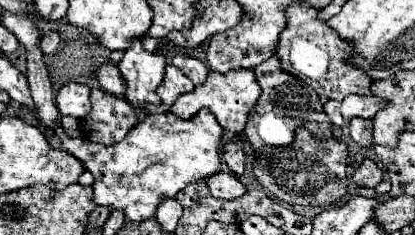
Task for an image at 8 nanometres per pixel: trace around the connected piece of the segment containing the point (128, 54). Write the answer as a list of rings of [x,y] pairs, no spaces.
[[[140,38],[134,40],[132,48],[124,52],[124,58],[118,64],[118,70],[128,86],[122,98],[136,110],[144,110],[146,104],[160,104],[156,88],[164,78],[166,56],[156,52],[146,52]]]

